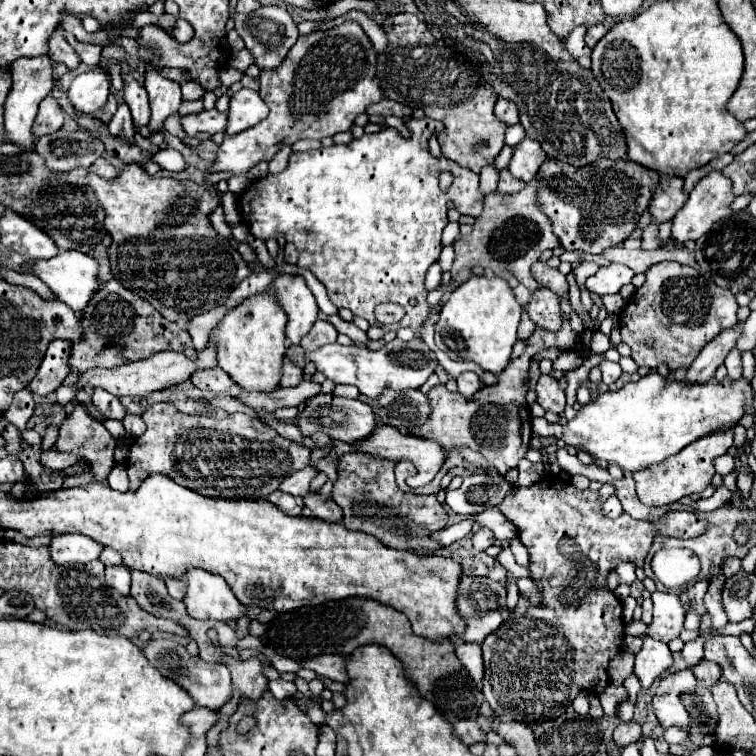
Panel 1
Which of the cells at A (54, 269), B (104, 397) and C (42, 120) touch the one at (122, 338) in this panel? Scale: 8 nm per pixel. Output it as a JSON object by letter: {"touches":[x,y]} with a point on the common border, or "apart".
{"A":{"touches":[89,300]},"B":"apart","C":"apart"}

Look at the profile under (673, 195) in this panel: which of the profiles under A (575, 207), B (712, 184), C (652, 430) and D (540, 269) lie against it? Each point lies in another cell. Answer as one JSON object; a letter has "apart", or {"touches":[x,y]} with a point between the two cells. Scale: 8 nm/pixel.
{"A":{"touches":[653,191]},"B":{"touches":[681,206]},"C":"apart","D":"apart"}

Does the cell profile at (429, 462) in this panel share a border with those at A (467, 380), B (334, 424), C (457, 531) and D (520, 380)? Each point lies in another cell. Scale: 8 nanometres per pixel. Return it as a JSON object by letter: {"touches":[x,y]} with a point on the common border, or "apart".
{"A":"apart","B":{"touches":[365,436]},"C":"apart","D":{"touches":[427,439]}}

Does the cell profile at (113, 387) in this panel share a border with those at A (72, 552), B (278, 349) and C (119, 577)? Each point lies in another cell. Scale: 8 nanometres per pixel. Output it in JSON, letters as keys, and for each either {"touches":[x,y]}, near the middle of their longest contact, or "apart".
{"A":"apart","B":{"touches":[215,352]},"C":"apart"}

